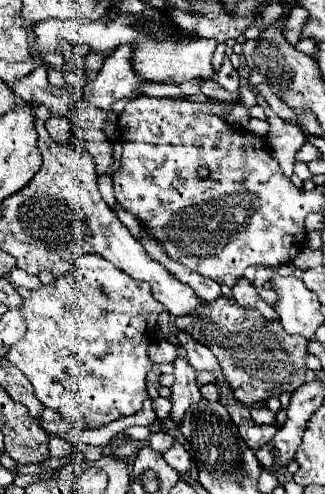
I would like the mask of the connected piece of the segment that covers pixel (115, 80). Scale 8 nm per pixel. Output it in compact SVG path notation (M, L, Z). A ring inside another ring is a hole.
M120 45L110 55L110 63L104 61L104 67L98 73L98 77L86 83L82 99L90 101L100 109L108 109L116 99L122 99L122 97L134 99L136 89L140 89L140 85L146 83L146 79L140 77L130 65L132 51L134 51L134 45Z

